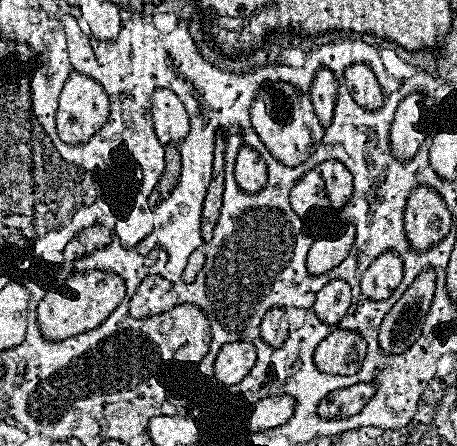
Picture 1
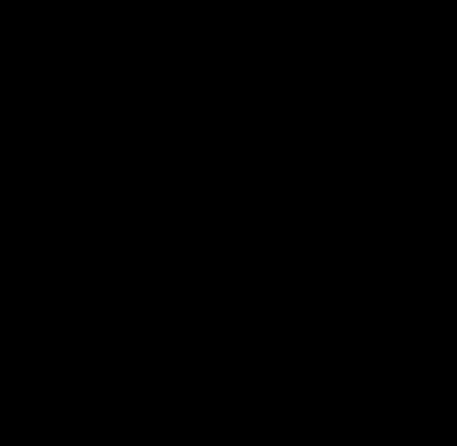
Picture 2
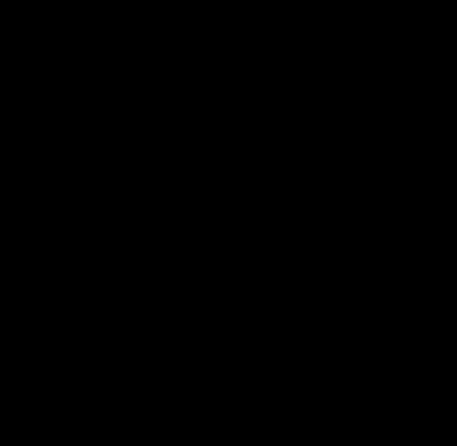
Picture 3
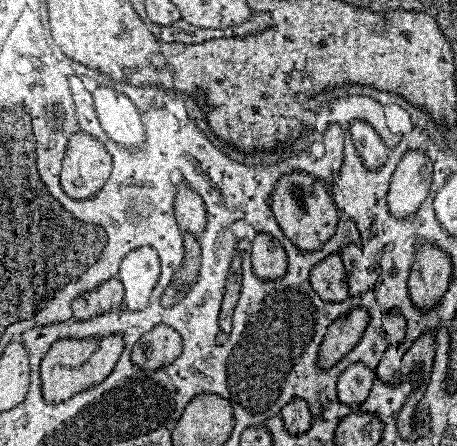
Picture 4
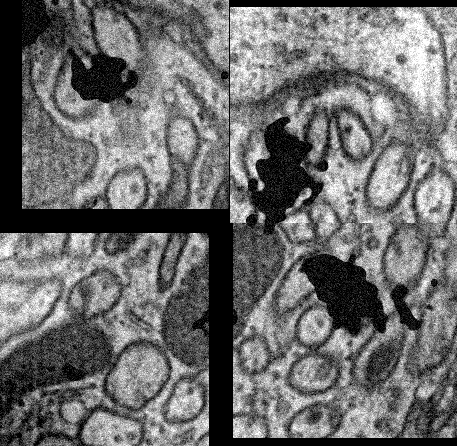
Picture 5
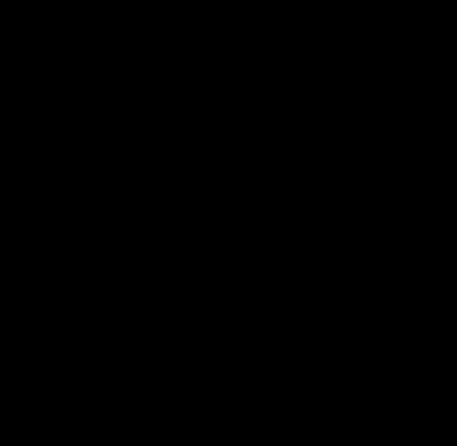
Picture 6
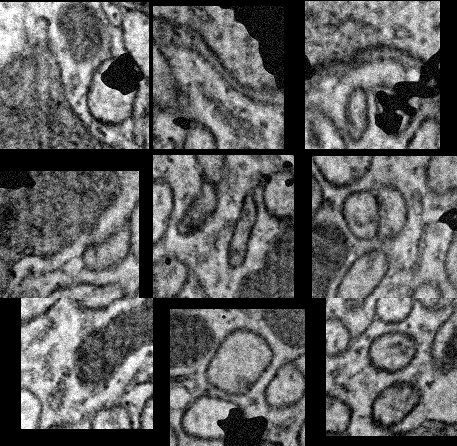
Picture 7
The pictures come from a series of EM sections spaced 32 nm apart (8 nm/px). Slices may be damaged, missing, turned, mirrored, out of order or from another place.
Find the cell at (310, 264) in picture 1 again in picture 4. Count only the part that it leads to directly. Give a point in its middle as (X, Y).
(346, 332)

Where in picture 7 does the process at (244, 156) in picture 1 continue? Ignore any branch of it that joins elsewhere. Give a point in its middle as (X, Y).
(284, 195)

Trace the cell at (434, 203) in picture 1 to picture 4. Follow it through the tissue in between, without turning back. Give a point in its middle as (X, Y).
(429, 280)

